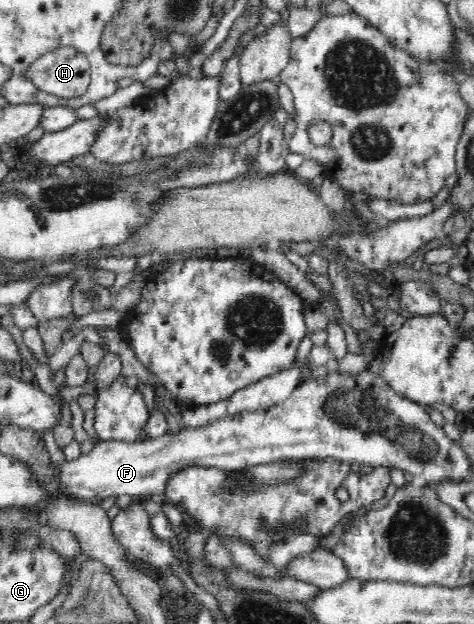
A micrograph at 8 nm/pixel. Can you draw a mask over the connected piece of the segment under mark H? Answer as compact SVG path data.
M60 47L33 62L29 78L44 93L75 100L88 92L91 72L85 54L75 48Z

